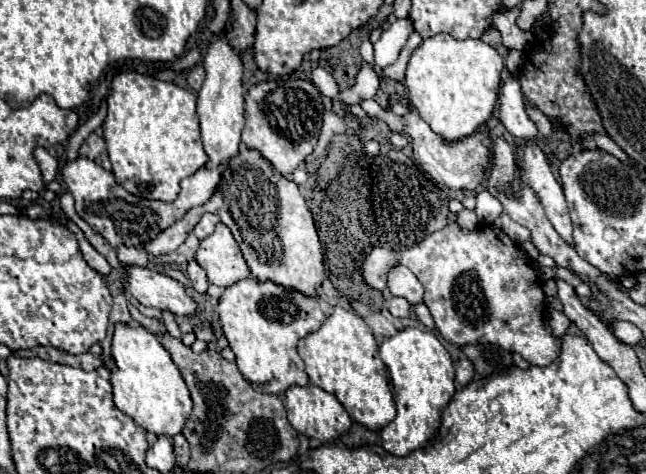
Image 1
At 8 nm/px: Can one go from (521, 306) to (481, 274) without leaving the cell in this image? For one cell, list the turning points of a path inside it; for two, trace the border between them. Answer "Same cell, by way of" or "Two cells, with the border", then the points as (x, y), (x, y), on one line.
Same cell, by way of (522, 303), (514, 301)

